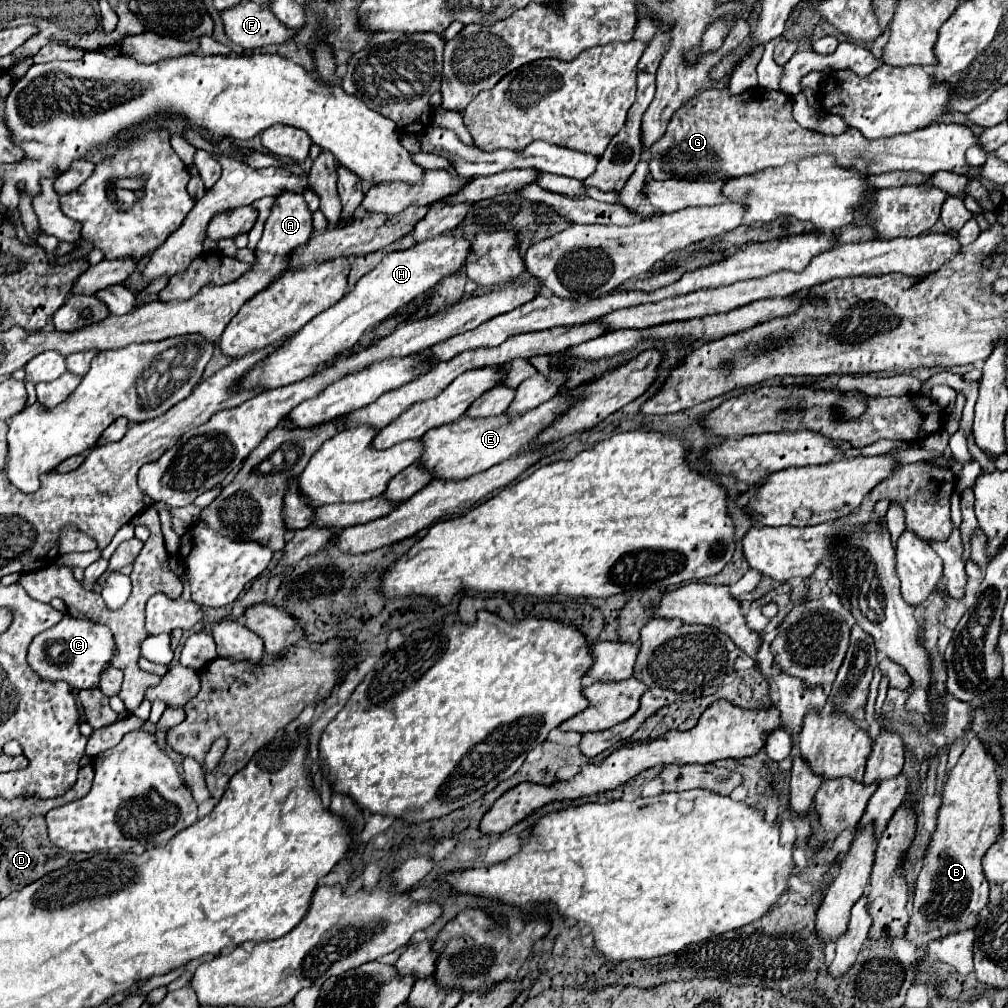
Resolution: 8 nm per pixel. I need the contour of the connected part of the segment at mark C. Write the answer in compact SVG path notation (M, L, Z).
M65 613L57 625L39 633L33 639L27 661L33 667L33 671L37 671L43 679L67 681L73 689L89 689L99 687L101 671L105 671L115 653L117 645L109 627L93 623L89 619L77 619Z

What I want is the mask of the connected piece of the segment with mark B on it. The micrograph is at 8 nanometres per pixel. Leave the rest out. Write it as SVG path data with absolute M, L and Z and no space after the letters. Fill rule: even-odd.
M971 737L967 749L959 757L957 765L951 769L949 779L945 783L941 795L941 807L937 815L937 829L931 837L931 843L923 857L923 867L917 877L917 887L913 895L913 913L907 923L907 937L913 939L919 947L945 937L949 933L957 933L963 929L971 929L977 925L977 911L983 909L989 901L989 883L983 875L981 859L987 849L997 841L1001 835L1001 805L999 805L999 775L995 771L995 759L985 751L983 743Z

